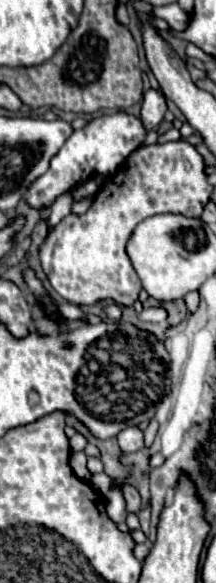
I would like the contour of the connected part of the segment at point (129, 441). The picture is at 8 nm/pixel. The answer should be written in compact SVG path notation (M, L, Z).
M129 426L129 428L121 430L117 434L117 440L119 440L119 446L125 454L137 452L137 450L143 448L143 432L137 426Z

